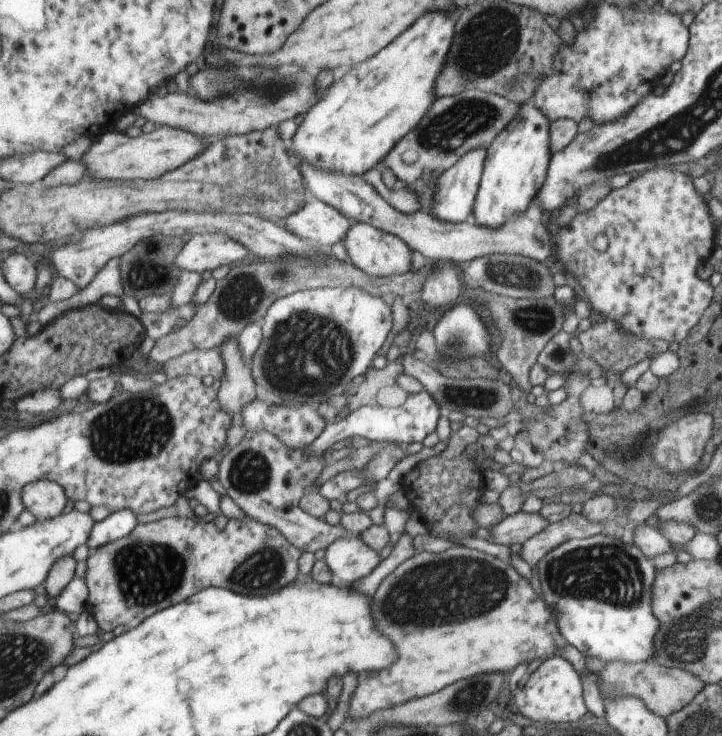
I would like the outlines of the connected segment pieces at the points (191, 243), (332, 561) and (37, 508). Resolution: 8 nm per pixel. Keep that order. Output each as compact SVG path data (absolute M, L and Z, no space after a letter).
M203 233L193 235L183 243L174 258L179 271L200 275L210 273L220 265L229 265L245 260L249 250L243 244L225 234Z
M349 535L331 542L325 548L324 559L334 581L346 585L364 578L380 563L377 553Z
M48 479L31 483L23 495L24 506L33 512L39 521L63 514L70 499L65 487Z

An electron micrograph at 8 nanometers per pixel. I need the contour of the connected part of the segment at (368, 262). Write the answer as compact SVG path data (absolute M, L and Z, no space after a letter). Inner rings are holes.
M351 222L346 238L343 238L348 261L353 267L375 277L403 275L410 270L412 252L406 242L391 233L383 232L374 225L362 222Z

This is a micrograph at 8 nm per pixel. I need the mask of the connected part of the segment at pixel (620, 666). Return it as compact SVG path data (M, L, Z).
M607 661L603 669L592 677L604 700L637 697L651 713L663 718L686 707L705 687L705 683L699 681L693 673L679 668L666 668L654 662Z

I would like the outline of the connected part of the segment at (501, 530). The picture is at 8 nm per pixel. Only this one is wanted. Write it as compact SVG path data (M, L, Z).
M518 511L511 516L503 516L502 520L495 524L489 532L494 544L505 545L522 544L531 536L538 534L547 522L539 513L526 514Z

